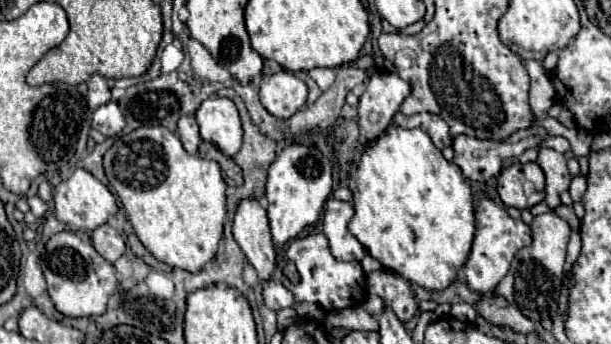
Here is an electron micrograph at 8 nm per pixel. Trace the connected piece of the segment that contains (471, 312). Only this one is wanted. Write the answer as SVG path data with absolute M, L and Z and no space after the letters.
M457 303L457 305L451 305L451 315L455 319L461 319L461 321L469 321L473 323L477 319L477 311L473 305L467 305L467 303Z

